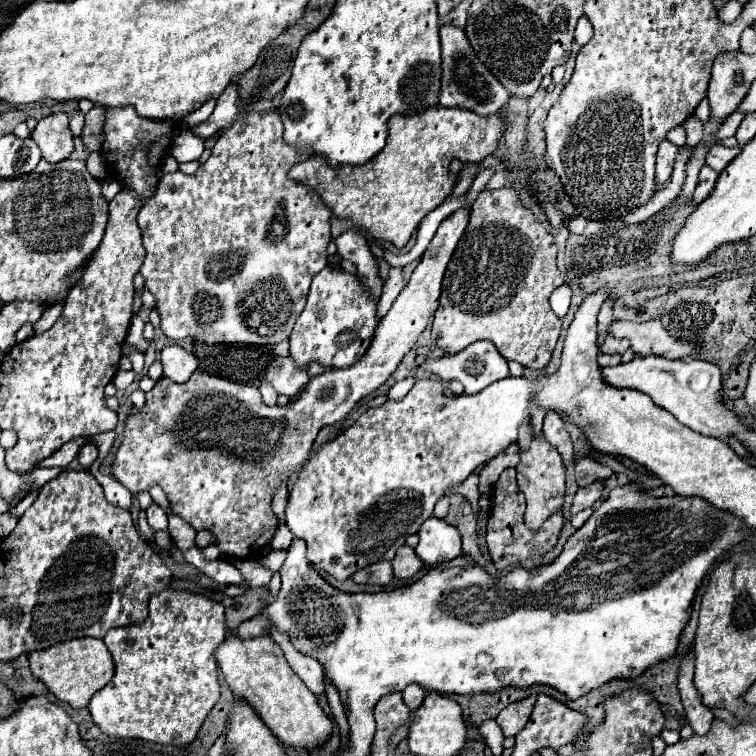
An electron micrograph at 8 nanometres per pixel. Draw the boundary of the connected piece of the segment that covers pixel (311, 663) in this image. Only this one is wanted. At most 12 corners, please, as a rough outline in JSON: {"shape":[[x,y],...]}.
{"shape":[[282,633],[272,635],[290,667],[318,695],[326,695],[320,663],[296,651]]}

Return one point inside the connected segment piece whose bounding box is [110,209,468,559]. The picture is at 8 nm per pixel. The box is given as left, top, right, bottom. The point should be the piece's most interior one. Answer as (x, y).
(219, 454)

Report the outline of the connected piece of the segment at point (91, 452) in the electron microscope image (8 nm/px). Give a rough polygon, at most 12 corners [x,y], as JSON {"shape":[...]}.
{"shape":[[84,445],[78,451],[78,463],[90,467],[98,457],[94,445]]}

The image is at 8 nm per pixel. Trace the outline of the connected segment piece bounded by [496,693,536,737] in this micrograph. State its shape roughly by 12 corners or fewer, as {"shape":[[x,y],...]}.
{"shape":[[536,695],[510,703],[496,721],[506,737],[526,725]]}

